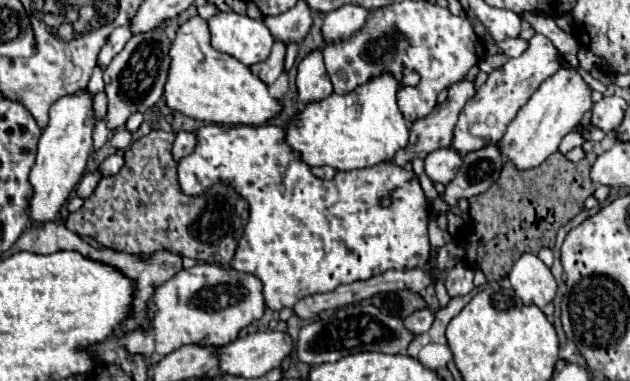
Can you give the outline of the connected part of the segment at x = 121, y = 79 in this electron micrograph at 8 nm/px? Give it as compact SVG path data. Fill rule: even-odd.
M169 20L157 28L157 32L149 32L149 36L133 36L125 48L113 58L109 68L105 70L105 94L107 94L107 128L117 130L125 126L127 118L135 112L149 112L159 98L163 96L163 86L165 86L165 76L169 68L169 36L165 34L165 26Z

